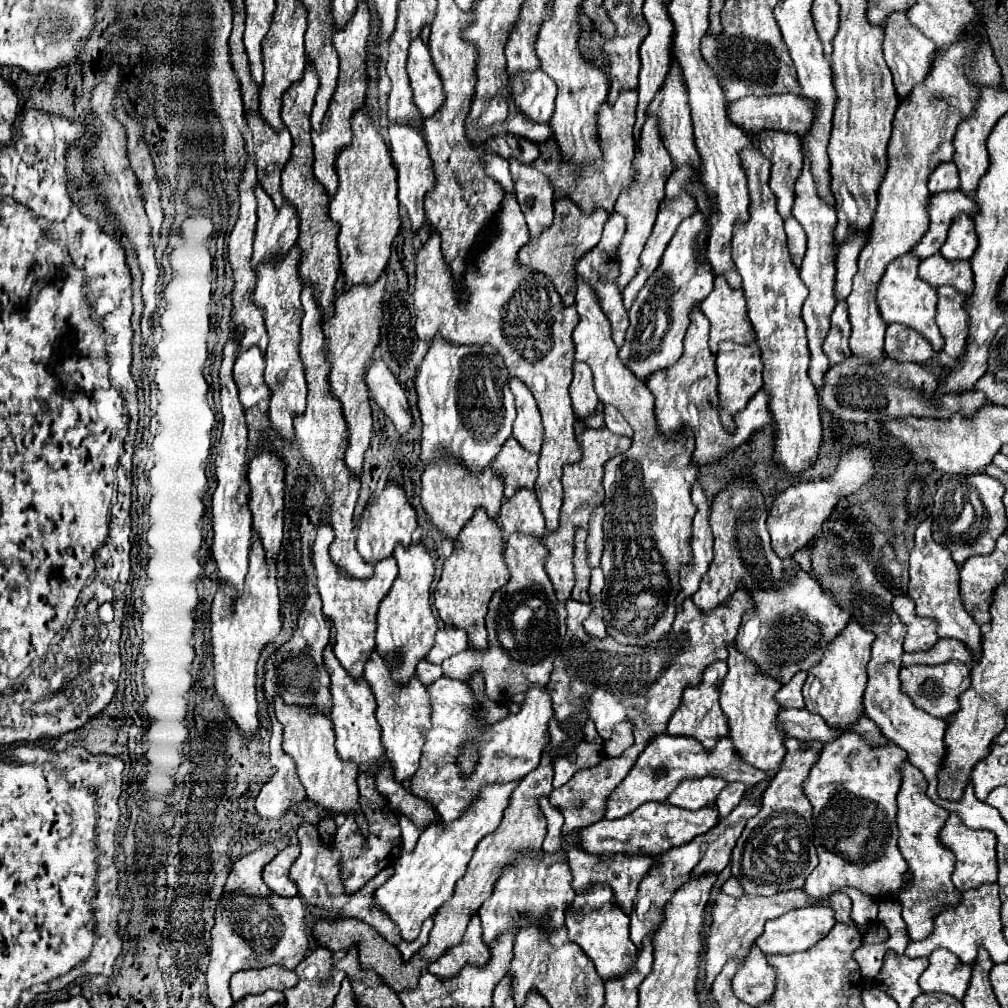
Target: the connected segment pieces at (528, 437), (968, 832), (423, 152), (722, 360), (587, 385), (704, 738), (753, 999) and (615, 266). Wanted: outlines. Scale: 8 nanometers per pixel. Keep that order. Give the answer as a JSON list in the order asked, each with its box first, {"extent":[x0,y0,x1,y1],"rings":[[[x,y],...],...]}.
[{"extent":[509,379,543,453],"rings":[[[509,379],[509,387],[515,395],[517,403],[517,417],[513,421],[513,437],[531,453],[539,453],[541,441],[543,441],[543,427],[541,427],[541,415],[535,405],[535,399],[531,391],[519,381]]]},{"extent":[941,813,997,893],"rings":[[[951,813],[943,831],[941,831],[941,843],[949,847],[955,853],[955,871],[951,875],[953,885],[963,893],[969,889],[977,889],[985,883],[995,883],[997,881],[997,859],[995,859],[995,835],[991,831],[983,829],[969,829],[963,825],[959,815]]]},{"extent":[389,123,435,229],"rings":[[[389,123],[389,147],[391,147],[391,157],[393,157],[393,167],[397,171],[399,203],[405,207],[409,221],[411,221],[411,227],[419,229],[425,221],[423,197],[435,183],[435,179],[431,175],[431,161],[427,159],[427,147],[423,143],[421,133],[409,123]]]},{"extent":[717,341,763,423],"rings":[[[731,341],[719,343],[717,351],[717,375],[723,423],[731,423],[729,417],[735,411],[743,409],[755,393],[763,387],[763,381],[759,379],[761,371],[763,371],[763,363],[759,363],[759,347],[755,347],[755,341],[751,341],[749,345],[737,345],[737,343],[731,343]]]},{"extent":[569,363,599,417],"rings":[[[587,363],[573,365],[573,381],[569,389],[571,389],[571,401],[573,401],[575,415],[577,417],[591,415],[595,407],[599,405],[599,399],[591,383],[591,369],[587,367]]]},{"extent":[667,661,727,749],"rings":[[[715,661],[707,671],[703,673],[703,685],[689,687],[683,693],[681,705],[675,709],[673,717],[667,723],[667,735],[677,737],[693,737],[697,743],[701,743],[705,749],[713,749],[717,739],[723,739],[727,735],[727,719],[723,719],[723,711],[719,711],[719,695],[721,695],[721,683],[727,673],[725,661]]]},{"extent":[733,945,775,1007],"rings":[[[755,945],[751,947],[743,969],[739,969],[739,973],[733,977],[733,991],[741,1001],[749,1003],[751,1007],[759,1007],[771,1001],[775,993],[775,979],[775,969]]]},{"extent":[575,213,629,347],"rings":[[[613,213],[607,223],[605,223],[605,229],[603,229],[603,237],[601,241],[591,249],[587,251],[579,263],[575,265],[575,271],[579,277],[583,277],[585,283],[589,283],[593,287],[593,291],[597,293],[599,297],[599,303],[601,303],[601,309],[603,313],[607,315],[607,319],[611,321],[611,329],[613,329],[613,341],[617,347],[623,345],[625,341],[625,331],[627,331],[627,325],[629,325],[629,317],[627,317],[627,309],[623,305],[623,297],[621,297],[621,291],[617,287],[617,277],[619,277],[619,259],[617,259],[617,251],[619,251],[619,243],[623,239],[623,233],[625,233],[625,217],[619,215],[619,213]]]}]

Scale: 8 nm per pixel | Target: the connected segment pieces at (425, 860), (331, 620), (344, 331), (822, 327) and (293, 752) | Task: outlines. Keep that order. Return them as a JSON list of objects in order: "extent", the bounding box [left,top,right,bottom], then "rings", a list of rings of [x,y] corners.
[{"extent":[373,781,519,941],"rings":[[[519,781],[483,787],[479,801],[473,807],[469,807],[469,811],[463,817],[447,825],[447,831],[435,831],[435,827],[427,827],[427,831],[419,835],[417,847],[411,853],[399,855],[399,859],[395,861],[395,873],[387,879],[387,883],[383,883],[373,893],[373,901],[399,927],[403,941],[415,941],[423,921],[433,917],[437,909],[451,899],[457,879],[465,875],[475,845],[485,835],[495,831],[495,827],[499,827],[503,819],[503,811],[507,807],[507,799],[511,791],[517,787],[517,783]]]},{"extent":[313,525,397,679],"rings":[[[319,525],[317,537],[313,543],[313,565],[317,569],[317,589],[323,599],[323,615],[329,625],[335,629],[335,645],[333,653],[349,673],[351,679],[359,679],[363,675],[365,663],[369,661],[371,653],[375,651],[375,623],[377,623],[377,609],[383,597],[389,593],[395,577],[397,577],[397,563],[395,559],[383,559],[375,565],[375,575],[367,581],[351,579],[343,575],[329,557],[329,545],[333,541],[333,531],[327,525]]]},{"extent":[325,275,385,475],"rings":[[[385,275],[377,279],[373,285],[355,285],[349,291],[341,291],[341,283],[335,289],[335,315],[331,323],[327,323],[325,333],[325,359],[329,363],[329,393],[333,399],[341,403],[343,417],[347,423],[349,443],[345,451],[345,465],[351,473],[359,475],[363,467],[363,453],[371,439],[371,407],[369,407],[369,391],[363,383],[363,367],[367,367],[373,349],[379,343],[379,325],[381,325],[381,299],[385,293]]]},{"extent":[791,151,837,387],"rings":[[[803,151],[803,169],[795,181],[795,203],[793,203],[791,215],[801,223],[803,231],[807,235],[807,253],[805,253],[801,269],[799,269],[801,281],[809,289],[809,295],[803,303],[803,321],[807,325],[807,339],[809,339],[809,349],[811,349],[809,377],[811,377],[815,387],[821,387],[823,373],[831,365],[827,355],[823,353],[821,345],[823,345],[823,335],[827,335],[829,315],[837,303],[837,299],[835,299],[835,265],[833,265],[835,259],[831,259],[831,227],[835,227],[837,215],[835,215],[835,207],[819,197],[817,183],[815,183],[815,177],[811,173],[811,161],[805,155],[805,151]]]},{"extent":[275,701,367,839],"rings":[[[275,701],[275,717],[283,725],[283,751],[293,757],[297,777],[307,793],[307,799],[331,813],[355,815],[361,835],[367,839],[367,821],[359,807],[359,791],[357,791],[357,773],[351,763],[339,763],[335,751],[335,733],[329,717],[315,713],[313,709],[303,709],[297,705],[285,705],[283,701]]]}]

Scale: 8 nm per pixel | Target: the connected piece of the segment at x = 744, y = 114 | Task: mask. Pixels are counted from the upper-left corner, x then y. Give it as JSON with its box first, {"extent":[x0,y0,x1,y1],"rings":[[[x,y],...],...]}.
{"extent":[727,93,817,137],"rings":[[[793,93],[771,95],[771,97],[749,95],[747,99],[737,99],[737,103],[729,105],[727,113],[729,113],[729,119],[739,127],[743,127],[747,133],[757,133],[761,129],[779,129],[779,131],[791,131],[803,137],[811,131],[811,125],[817,115],[817,103]]]}

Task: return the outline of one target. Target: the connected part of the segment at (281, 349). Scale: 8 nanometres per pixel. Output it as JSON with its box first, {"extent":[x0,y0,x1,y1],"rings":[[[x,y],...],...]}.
{"extent":[253,249,305,441],"rings":[[[291,249],[291,255],[279,263],[279,267],[259,267],[257,287],[253,291],[253,303],[263,311],[265,327],[269,335],[269,347],[265,353],[265,383],[271,391],[269,399],[269,423],[271,429],[285,441],[293,441],[293,419],[305,411],[305,373],[303,363],[299,359],[299,319],[303,317],[303,307],[299,301],[301,287],[299,275],[295,271],[295,263],[299,263],[299,251]]]}

